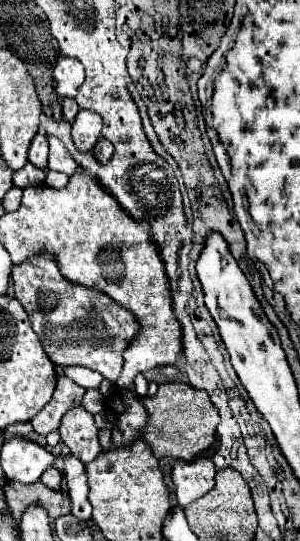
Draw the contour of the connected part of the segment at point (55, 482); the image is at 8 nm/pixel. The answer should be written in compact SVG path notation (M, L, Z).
M49 466L43 474L41 474L41 482L45 486L51 486L53 490L61 490L61 474L57 472L55 466Z

